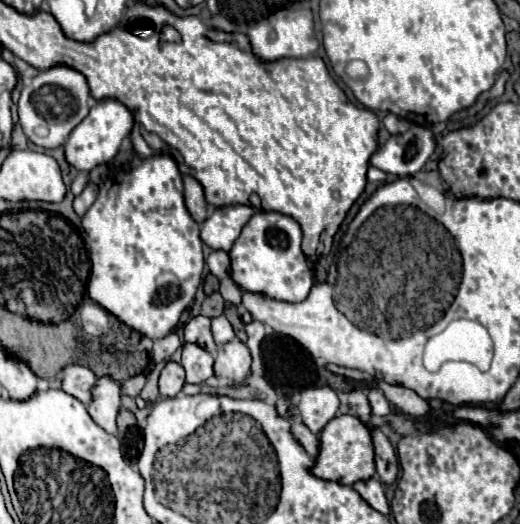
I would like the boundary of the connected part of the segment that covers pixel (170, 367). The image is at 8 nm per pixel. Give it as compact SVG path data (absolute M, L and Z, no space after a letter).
M166 363L166 367L160 373L160 395L162 397L174 397L180 393L184 385L184 367L180 363Z

